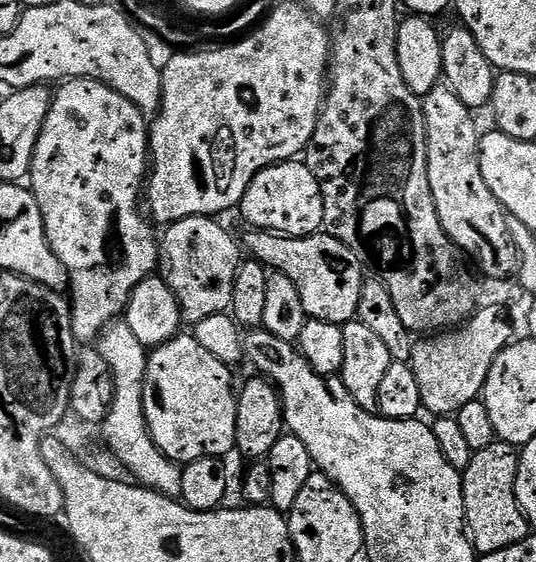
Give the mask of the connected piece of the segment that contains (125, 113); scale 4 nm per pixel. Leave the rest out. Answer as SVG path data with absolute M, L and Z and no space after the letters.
M71 79L62 82L57 89L58 91L55 91L53 95L51 109L47 113L45 128L42 129L39 141L35 145L33 165L29 168L27 179L31 184L34 197L37 198L39 209L45 218L45 232L49 238L49 244L55 253L55 257L59 257L59 261L64 265L65 274L69 276L68 290L70 292L73 291L73 299L71 298L73 335L77 338L78 344L85 345L90 342L88 339L96 340L101 332L124 312L125 306L129 304L129 298L133 290L143 280L150 278L156 272L153 270L159 267L163 259L163 251L159 246L158 236L157 239L153 236L152 229L154 230L154 228L147 222L143 211L143 216L141 216L141 211L137 208L140 203L142 206L143 188L146 186L147 176L151 170L151 156L149 154L150 124L147 122L146 112L140 111L134 103L127 101L127 97L123 97L118 91L108 87L107 84L100 83L98 79Z

